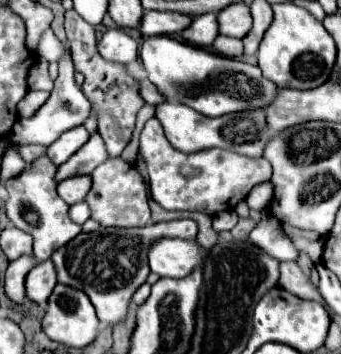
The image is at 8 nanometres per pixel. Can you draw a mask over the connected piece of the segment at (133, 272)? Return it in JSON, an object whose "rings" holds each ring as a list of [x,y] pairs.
{"rings":[[[179,219],[167,223],[153,223],[133,229],[97,229],[93,233],[79,233],[73,241],[53,251],[51,261],[57,271],[57,281],[85,291],[105,325],[115,325],[125,319],[131,295],[145,283],[149,275],[147,253],[149,247],[165,237],[195,239],[197,223],[193,219]]]}

